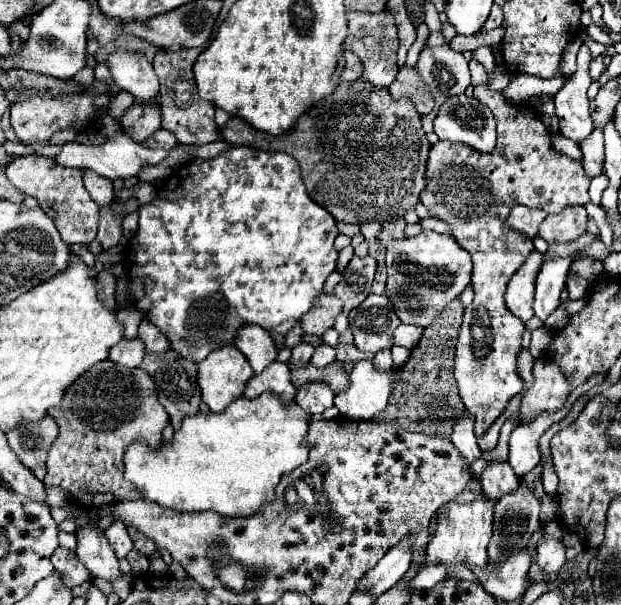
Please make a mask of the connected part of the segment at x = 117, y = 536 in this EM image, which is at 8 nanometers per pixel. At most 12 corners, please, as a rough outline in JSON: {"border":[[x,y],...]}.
{"border":[[113,522],[105,530],[117,558],[133,550],[133,542],[123,522]]}

